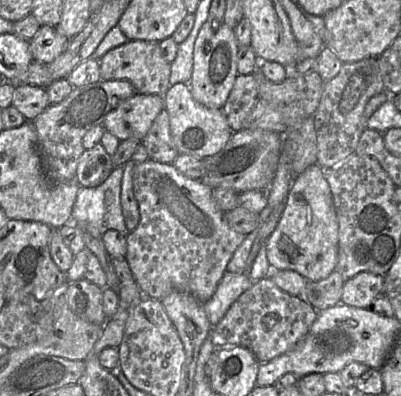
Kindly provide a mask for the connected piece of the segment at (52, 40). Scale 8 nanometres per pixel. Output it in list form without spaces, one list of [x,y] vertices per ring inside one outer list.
[[[41,25],[34,37],[29,41],[29,48],[33,60],[49,64],[62,54],[69,40],[56,27]]]

